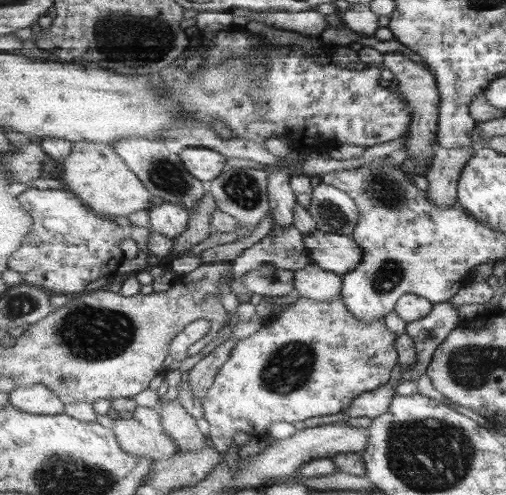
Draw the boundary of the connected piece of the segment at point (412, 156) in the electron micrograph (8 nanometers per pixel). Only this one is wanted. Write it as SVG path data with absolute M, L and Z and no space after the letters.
M400 51L384 53L384 66L395 73L395 79L398 81L397 88L413 109L408 141L405 143L409 160L423 162L426 159L429 160L428 156L432 156L432 154L434 160L434 155L439 147L439 144L434 145L434 138L438 132L439 103L442 100L435 74L431 74L425 66L409 60Z

